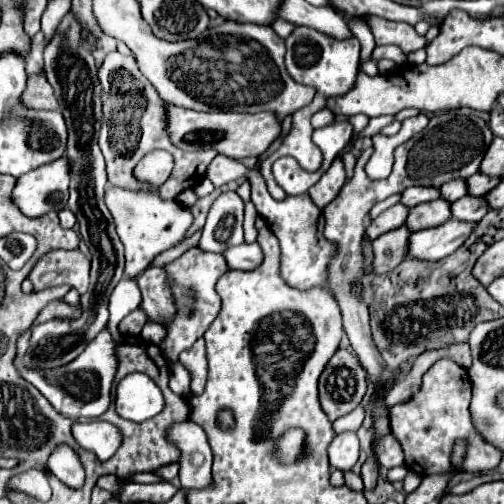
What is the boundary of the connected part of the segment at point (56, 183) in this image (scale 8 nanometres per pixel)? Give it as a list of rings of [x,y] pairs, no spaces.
[[[62,157],[18,177],[12,201],[26,217],[42,217],[50,209],[62,211],[68,203],[68,183],[70,175]]]

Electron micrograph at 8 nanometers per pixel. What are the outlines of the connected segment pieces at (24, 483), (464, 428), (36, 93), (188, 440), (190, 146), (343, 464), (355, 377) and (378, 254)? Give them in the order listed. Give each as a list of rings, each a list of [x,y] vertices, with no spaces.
[[[32,469],[14,475],[8,482],[8,488],[27,493],[36,499],[49,499],[52,495],[48,474],[44,470]]]
[[[440,359],[424,373],[422,387],[410,401],[390,407],[390,429],[392,435],[398,439],[398,443],[402,445],[406,467],[410,471],[418,473],[420,477],[452,471],[452,451],[454,443],[460,439],[468,442],[461,472],[480,473],[492,470],[500,463],[502,453],[496,447],[488,445],[474,431],[468,411],[470,395],[472,385],[466,375],[466,369],[462,369],[450,359]]]
[[[44,75],[28,77],[28,87],[22,95],[22,103],[34,109],[58,109],[58,101],[54,99],[54,89],[50,87]]]
[[[190,419],[186,423],[176,423],[174,427],[170,427],[170,441],[174,441],[182,451],[178,475],[182,487],[204,489],[212,485],[212,451],[204,429]]]
[[[166,103],[166,131],[170,141],[182,151],[214,149],[230,159],[260,157],[280,135],[280,121],[274,113],[200,113]]]
[[[344,431],[334,435],[334,439],[328,445],[328,461],[330,467],[340,469],[340,471],[348,471],[354,467],[354,463],[358,461],[358,437],[352,431]]]
[[[338,349],[334,353],[334,357],[328,361],[322,377],[320,377],[320,403],[322,403],[322,411],[328,415],[330,421],[350,413],[352,409],[356,409],[366,393],[366,371],[362,371],[362,365],[358,363],[358,357],[346,349]]]
[[[398,227],[372,241],[372,251],[374,251],[372,275],[382,275],[386,271],[392,271],[406,257],[408,237],[410,231],[406,231],[406,227]]]

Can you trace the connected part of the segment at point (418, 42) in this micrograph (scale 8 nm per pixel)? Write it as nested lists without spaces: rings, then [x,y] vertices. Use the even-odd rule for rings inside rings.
[[[366,15],[364,19],[370,25],[376,45],[398,45],[404,53],[412,53],[426,47],[426,39],[418,35],[410,23],[388,21],[378,15]]]

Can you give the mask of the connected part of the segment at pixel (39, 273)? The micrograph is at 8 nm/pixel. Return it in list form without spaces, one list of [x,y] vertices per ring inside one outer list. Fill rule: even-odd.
[[[50,251],[46,253],[28,275],[34,291],[54,287],[54,285],[70,285],[76,291],[86,291],[90,277],[90,261],[78,251]]]

